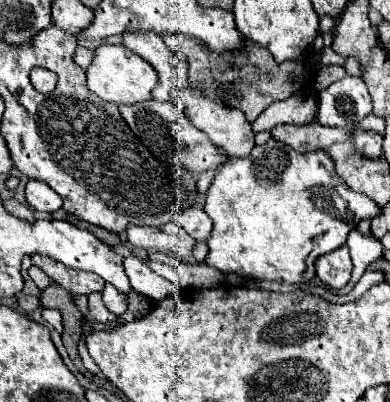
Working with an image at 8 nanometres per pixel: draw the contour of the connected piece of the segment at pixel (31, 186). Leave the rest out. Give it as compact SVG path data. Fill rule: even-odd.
M30 179L26 183L26 201L32 209L46 211L46 213L58 211L63 204L62 199L44 181L38 179Z

